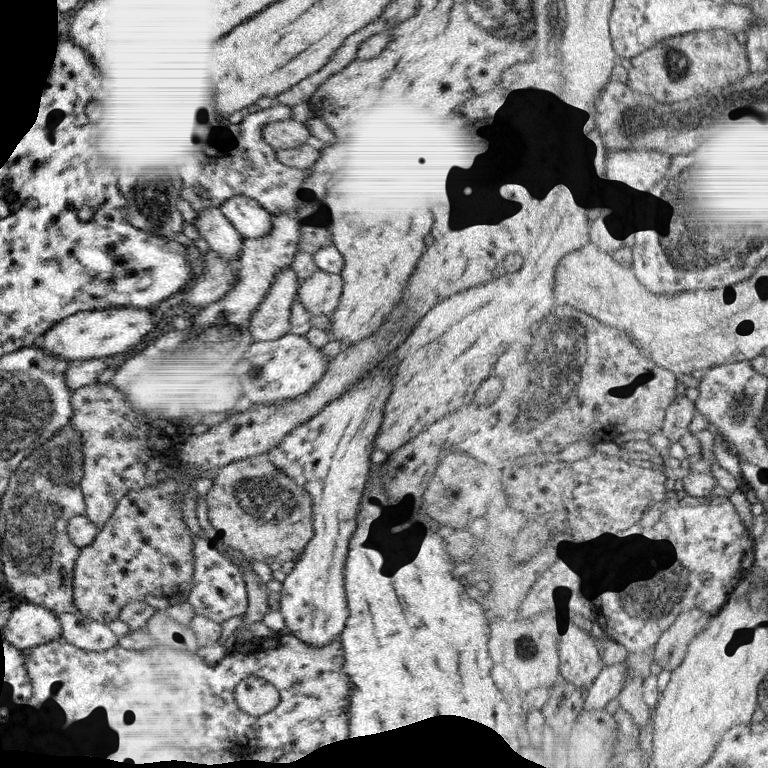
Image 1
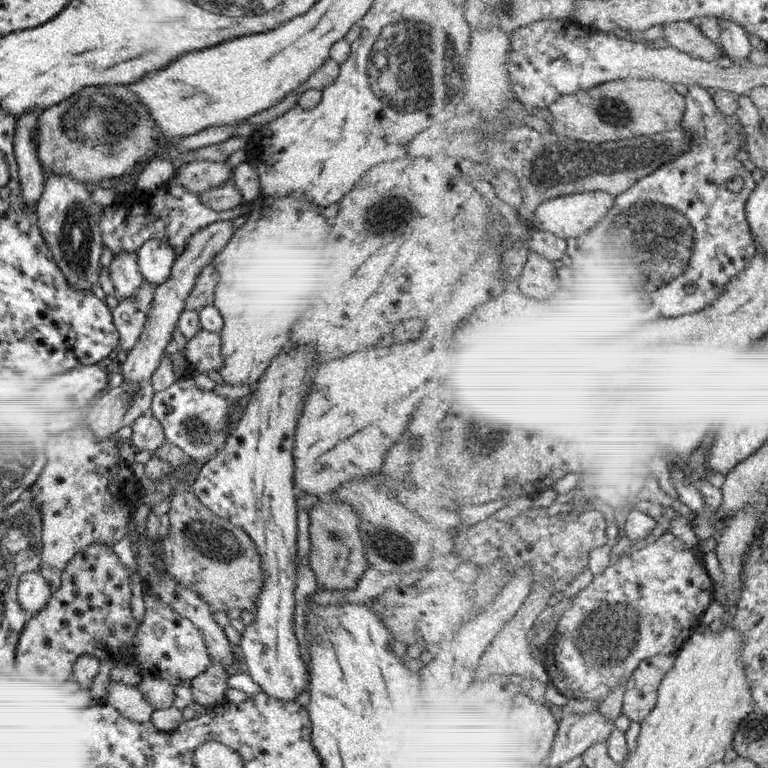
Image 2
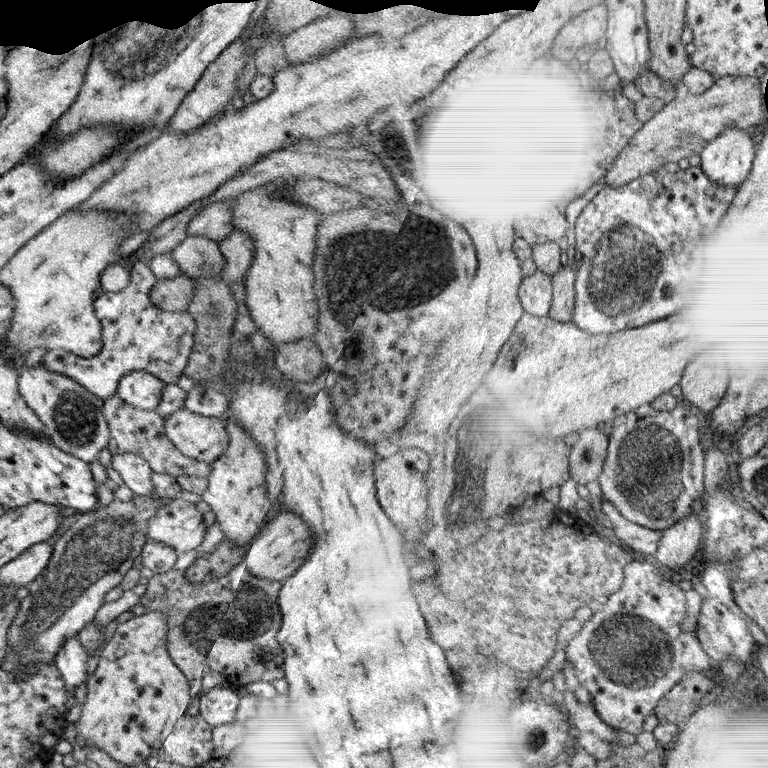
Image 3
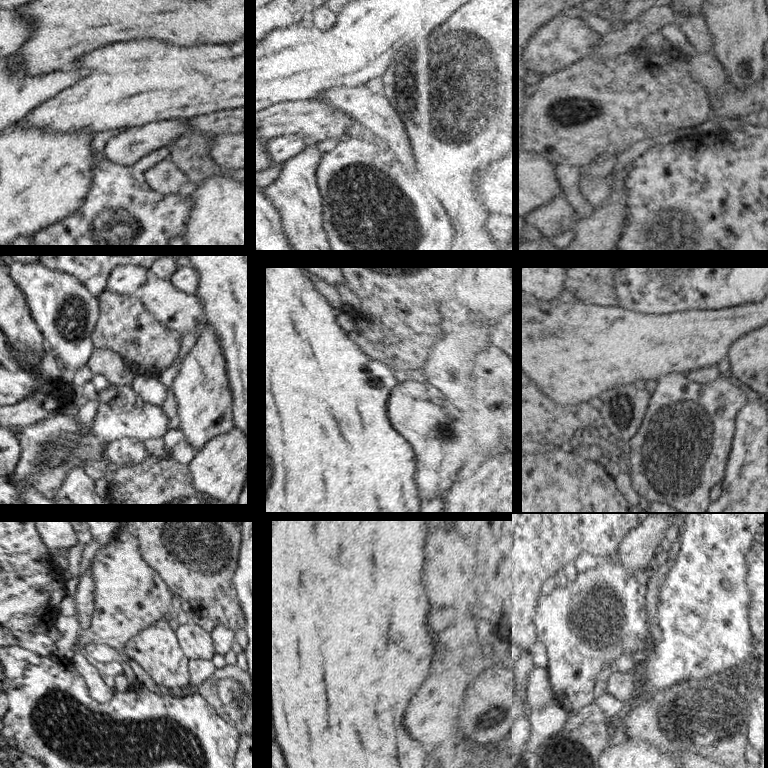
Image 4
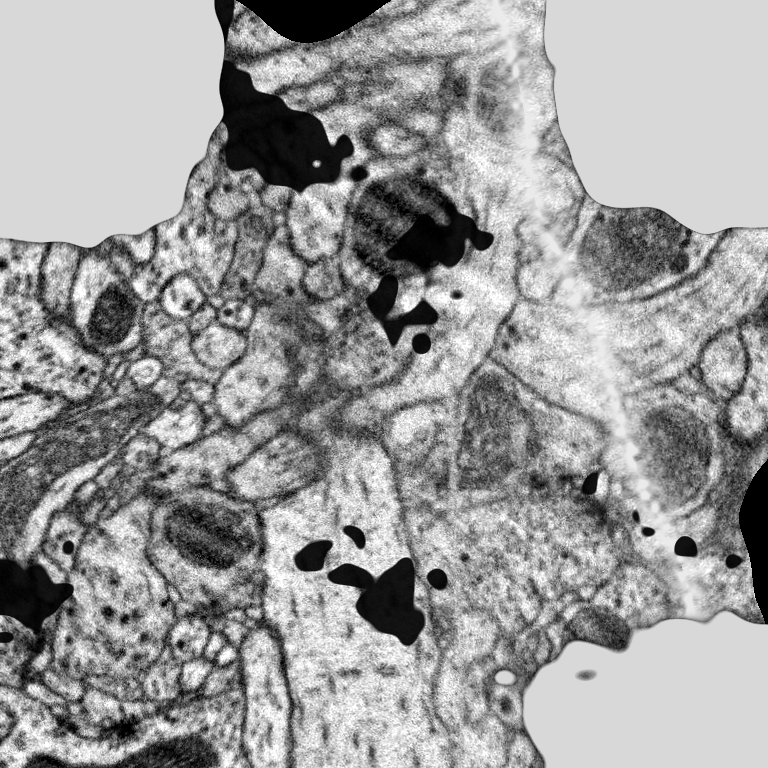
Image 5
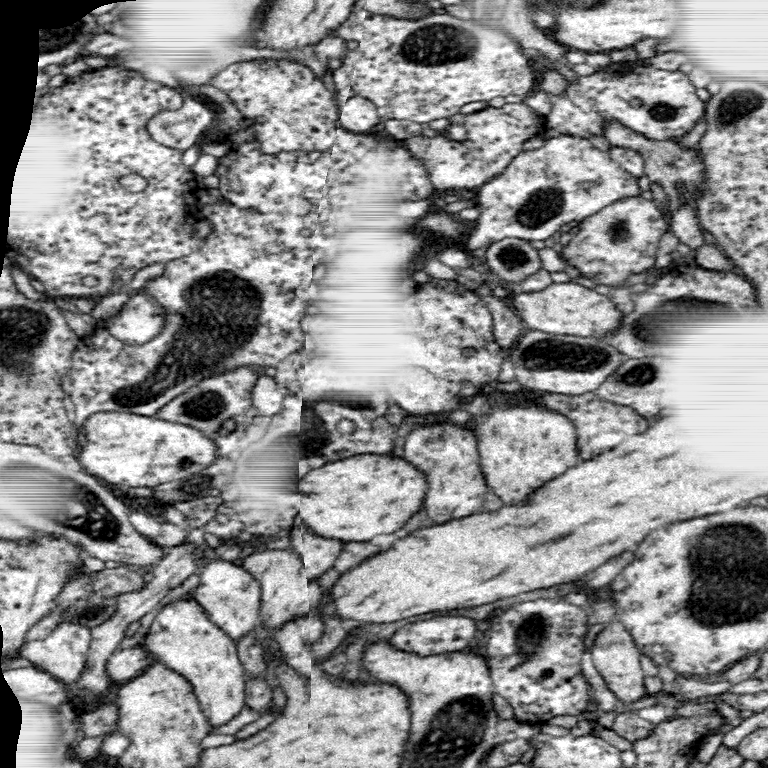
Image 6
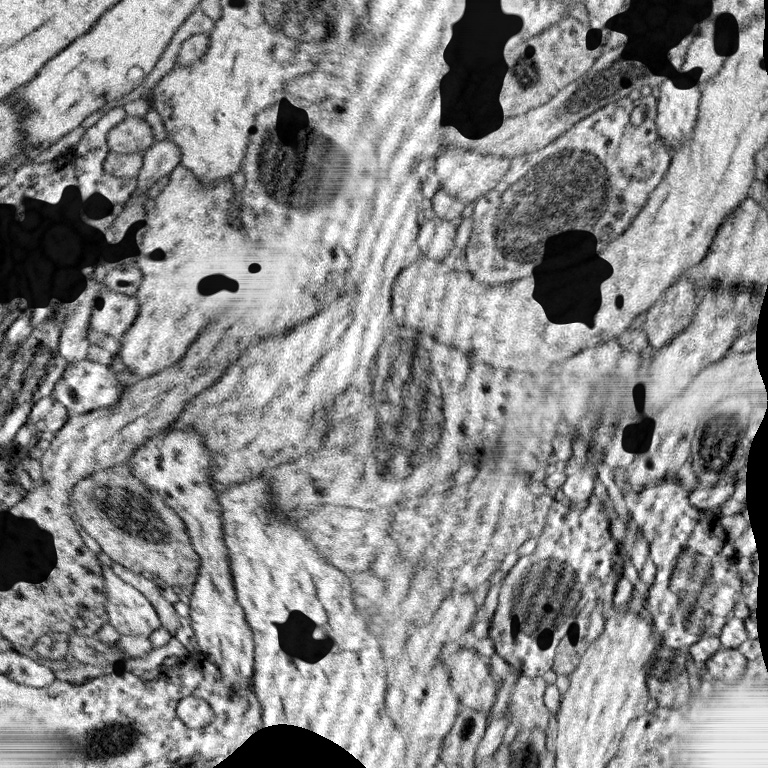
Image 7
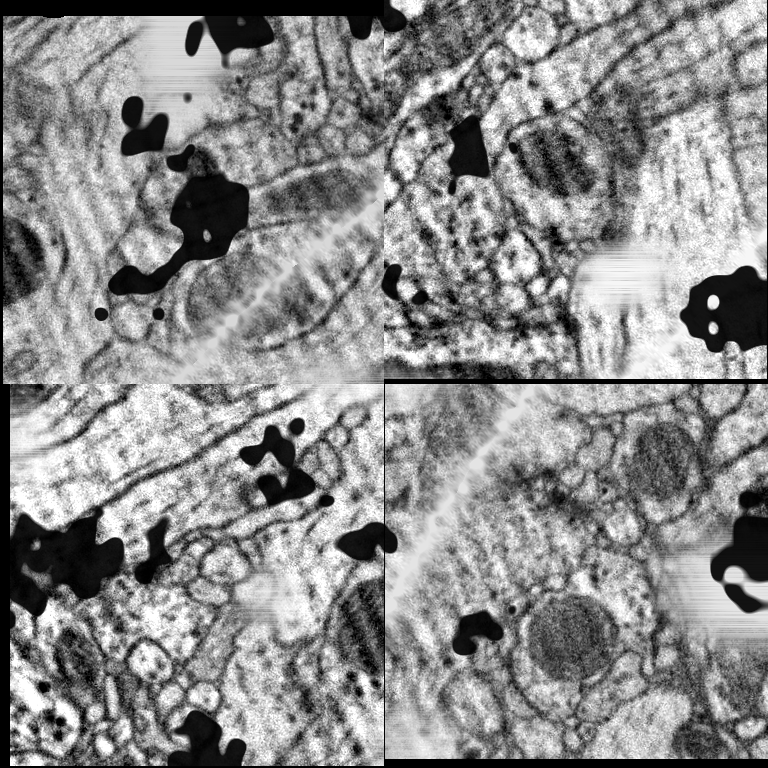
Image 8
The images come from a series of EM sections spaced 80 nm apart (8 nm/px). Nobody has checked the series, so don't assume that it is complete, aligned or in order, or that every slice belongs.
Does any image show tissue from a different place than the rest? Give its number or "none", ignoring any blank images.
6

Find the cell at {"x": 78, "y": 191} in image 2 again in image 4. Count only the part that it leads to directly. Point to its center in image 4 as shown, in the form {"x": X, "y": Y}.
{"x": 66, "y": 313}

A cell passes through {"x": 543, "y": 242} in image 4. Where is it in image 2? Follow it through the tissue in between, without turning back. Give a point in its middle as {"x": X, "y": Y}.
{"x": 541, "y": 280}

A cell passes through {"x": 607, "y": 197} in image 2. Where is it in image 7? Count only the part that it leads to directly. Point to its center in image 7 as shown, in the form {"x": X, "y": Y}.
{"x": 472, "y": 178}

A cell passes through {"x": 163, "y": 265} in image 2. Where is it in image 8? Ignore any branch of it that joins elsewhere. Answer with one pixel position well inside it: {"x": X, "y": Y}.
{"x": 149, "y": 663}

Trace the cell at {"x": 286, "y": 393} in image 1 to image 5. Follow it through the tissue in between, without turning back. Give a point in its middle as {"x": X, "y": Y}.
{"x": 178, "y": 425}

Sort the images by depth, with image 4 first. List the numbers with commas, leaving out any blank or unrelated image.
4, 3, 5, 8, 7, 1, 2

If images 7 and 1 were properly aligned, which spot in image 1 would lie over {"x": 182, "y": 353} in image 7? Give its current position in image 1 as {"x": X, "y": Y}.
{"x": 373, "y": 323}

